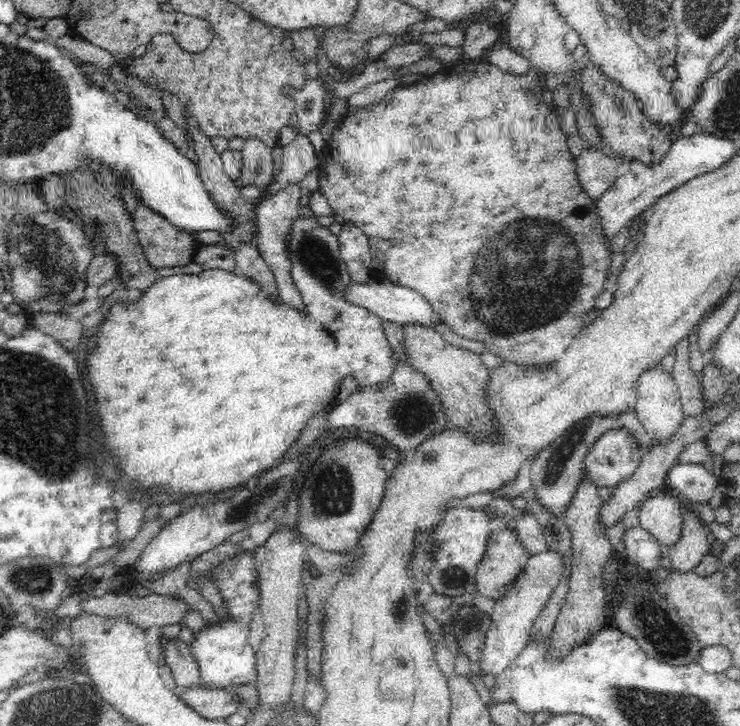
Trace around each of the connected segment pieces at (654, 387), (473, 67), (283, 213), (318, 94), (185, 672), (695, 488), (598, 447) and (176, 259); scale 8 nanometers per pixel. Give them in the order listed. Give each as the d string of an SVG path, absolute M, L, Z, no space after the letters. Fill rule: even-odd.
M660 363L655 364L638 377L637 393L638 398L634 411L643 428L658 442L668 440L686 417L673 375L664 371L664 367Z
M485 60L444 66L420 81L388 92L371 108L348 114L325 142L321 153L323 164L317 168L319 191L328 199L333 214L356 225L370 238L373 256L384 262L386 280L426 297L440 322L460 337L483 342L485 350L502 357L503 362L528 367L548 366L564 354L583 330L584 316L594 310L596 297L609 287L611 272L610 240L605 240L599 227L596 201L578 183L575 158L566 141L568 135L561 131L552 105L544 103L546 93L545 76L534 67L524 76L518 76L507 74Z
M292 184L286 186L286 188L282 188L276 195L260 201L256 206L258 216L254 222L256 230L253 243L260 253L260 256L266 261L266 264L273 272L279 298L282 300L283 304L292 305L299 311L305 312L305 306L302 302L301 295L297 291L296 285L293 283L291 277L291 264L288 258L289 252L286 248L287 240L289 239L287 236L290 225L303 208L302 205L300 205L300 198L302 198L300 184Z
M308 78L304 88L294 95L295 105L293 123L299 130L299 134L308 135L320 129L326 122L327 114L324 105L326 88L318 79Z
M179 638L164 639L162 655L165 665L172 671L177 691L187 687L200 687L202 684L200 668L191 647L188 647L186 642Z
M677 462L667 472L666 483L670 484L674 493L681 497L689 508L692 508L709 502L718 479L720 476L714 471L709 472L703 465Z
M619 425L610 430L606 430L588 450L586 460L584 460L584 477L594 481L598 488L613 487L630 478L640 466L643 451L638 448L636 438L626 429Z
M139 200L139 205L132 219L134 230L148 262L155 269L184 266L188 262L193 262L195 254L202 244L194 241L192 233L173 225L165 216L154 212L141 201Z

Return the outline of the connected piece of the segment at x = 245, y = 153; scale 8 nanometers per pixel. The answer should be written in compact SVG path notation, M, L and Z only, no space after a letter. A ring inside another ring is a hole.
M252 137L245 140L244 146L239 151L243 164L239 176L242 185L256 186L264 192L275 176L272 147L264 144L259 138Z

